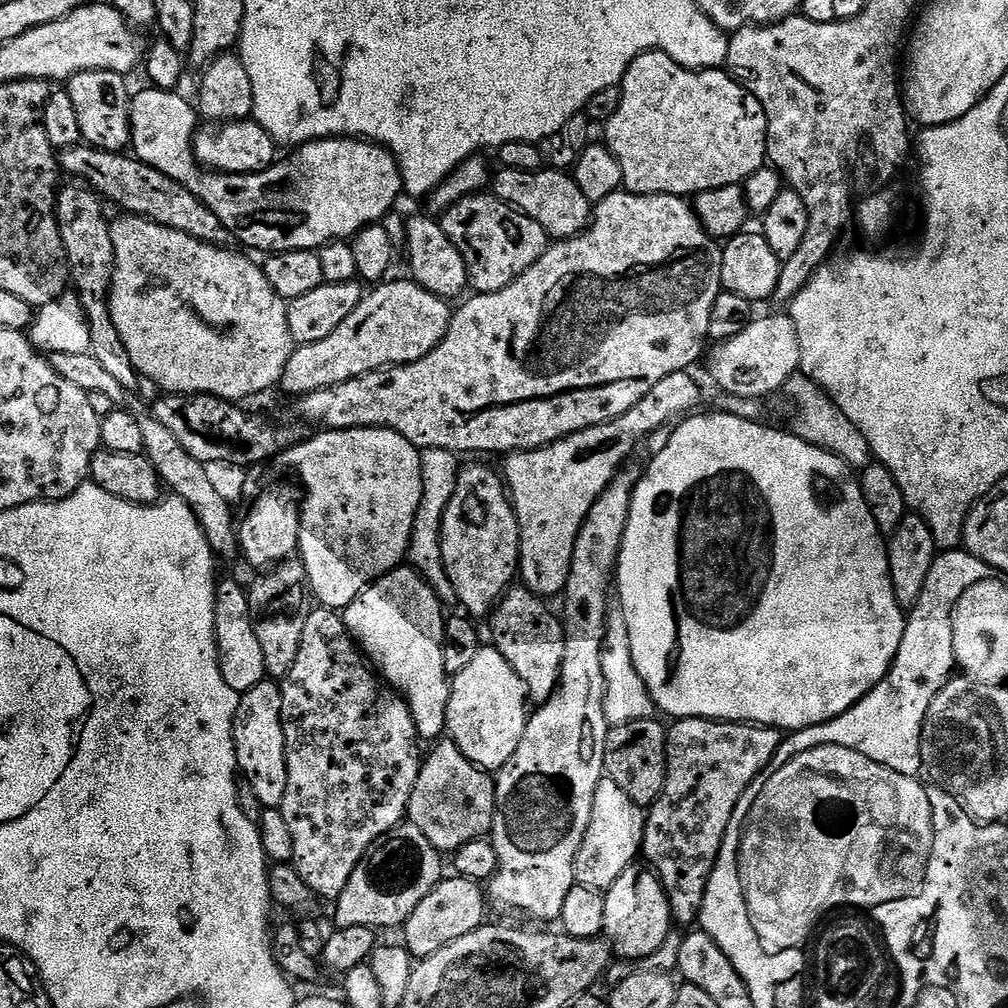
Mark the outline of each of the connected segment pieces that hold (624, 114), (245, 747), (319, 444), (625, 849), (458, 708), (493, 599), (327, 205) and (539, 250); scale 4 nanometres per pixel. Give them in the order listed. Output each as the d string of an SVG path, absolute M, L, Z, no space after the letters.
M644 52L638 58L634 58L634 62L626 70L624 79L620 81L618 87L622 94L622 102L618 102L618 114L614 114L614 118L610 118L607 124L603 125L602 132L604 132L605 138L603 137L603 139L606 141L606 146L612 151L614 158L618 158L618 166L622 166L623 187L627 191L639 196L695 198L699 192L706 190L714 190L731 184L743 185L744 181L750 178L750 174L754 174L760 168L765 167L768 155L768 119L762 110L762 102L758 102L758 98L754 94L750 94L750 90L743 88L739 80L727 71L715 68L703 70L683 68L678 62L674 62L674 58L667 56L665 52Z
M264 678L240 696L232 727L239 775L250 784L265 808L279 808L286 798L286 734L282 726L282 694L275 679Z
M337 428L317 432L320 432L317 436L309 435L303 444L296 444L293 448L288 449L286 453L288 464L300 475L301 481L299 480L299 483L302 485L298 559L304 563L311 595L325 608L343 610L350 606L350 602L357 600L374 581L379 580L387 572L391 572L405 559L408 545L412 542L412 527L414 526L416 511L422 502L421 449L414 447L406 438L402 438L402 434L398 434L389 428Z
M603 779L598 782L598 790L594 790L594 810L590 810L590 826L586 826L586 834L582 838L582 846L576 855L576 883L591 888L607 890L631 864L637 863L644 847L645 809L637 806L618 786L618 782Z
M481 646L466 670L451 677L447 735L470 762L485 770L499 770L514 758L514 750L522 742L522 730L526 730L530 715L528 703L528 692L514 674L514 666L494 646Z
M467 463L461 467L454 498L450 498L450 506L446 508L442 520L440 545L444 569L456 591L456 600L465 608L461 609L472 618L487 617L501 596L513 587L520 566L520 523L512 506L506 481L497 469L495 472L484 464Z
M147 86L140 93L136 92L131 97L131 108L129 110L129 118L132 123L132 142L131 151L137 160L146 162L146 166L154 166L154 170L162 170L162 174L166 174L166 178L174 178L174 182L178 182L182 186L186 186L186 190L190 190L190 194L194 194L202 202L206 202L206 206L210 206L210 210L214 210L214 214L218 214L218 218L222 218L222 226L226 226L226 230L230 230L233 237L237 241L241 240L245 244L243 247L257 248L263 254L271 254L273 252L289 252L290 250L319 250L326 244L332 243L334 240L347 241L368 227L369 224L381 223L384 216L388 212L397 207L396 199L402 196L404 180L400 177L400 167L396 165L396 157L392 155L388 149L381 144L373 144L366 140L357 140L351 136L328 136L325 140L312 140L309 144L299 145L295 149L293 156L277 159L272 167L267 168L264 172L217 172L203 167L196 158L196 150L194 141L198 131L198 108L195 103L192 104L181 93L176 90L167 88L158 88L155 86Z
M477 194L462 198L442 214L446 238L458 246L466 262L468 283L473 293L497 292L514 282L550 247L550 237L534 218L519 212L495 194Z

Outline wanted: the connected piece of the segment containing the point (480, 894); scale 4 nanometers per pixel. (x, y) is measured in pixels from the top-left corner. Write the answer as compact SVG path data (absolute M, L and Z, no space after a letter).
M449 876L449 880L441 879L436 883L434 890L430 890L430 894L426 894L422 902L418 902L414 914L410 914L408 921L402 925L403 947L407 948L413 957L423 958L434 954L442 950L442 946L450 946L450 942L462 938L462 934L470 934L485 923L485 889L477 881L468 880L465 876Z

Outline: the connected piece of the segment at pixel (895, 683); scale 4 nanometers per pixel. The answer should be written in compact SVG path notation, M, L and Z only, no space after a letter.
M944 550L937 555L934 566L930 566L930 578L926 578L926 586L922 586L922 598L907 613L902 642L898 646L896 659L892 661L892 669L884 675L884 680L878 682L859 702L838 718L803 728L800 732L785 735L781 739L778 750L771 762L773 769L791 765L792 759L806 752L808 748L821 748L827 744L837 744L860 752L866 758L907 776L916 772L916 732L920 732L920 720L924 717L924 708L928 708L928 700L932 700L932 692L942 683L940 664L950 660L952 656L952 609L955 608L962 594L970 586L985 576L988 564L982 562L967 550Z

